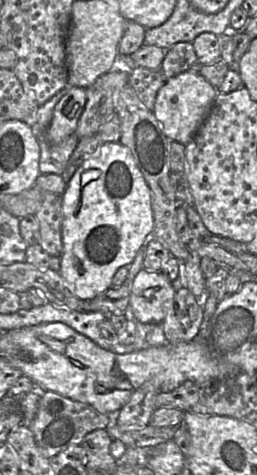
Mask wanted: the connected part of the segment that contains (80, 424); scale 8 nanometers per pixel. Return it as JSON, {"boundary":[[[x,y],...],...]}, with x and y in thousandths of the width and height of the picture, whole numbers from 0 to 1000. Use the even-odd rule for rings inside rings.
{"boundary":[[[179,823],[156,834],[144,867],[125,886],[86,893],[109,897],[128,912],[160,956],[198,966],[268,939],[311,937],[342,912],[409,903],[420,888],[424,878],[350,851],[288,844],[206,823]]]}

